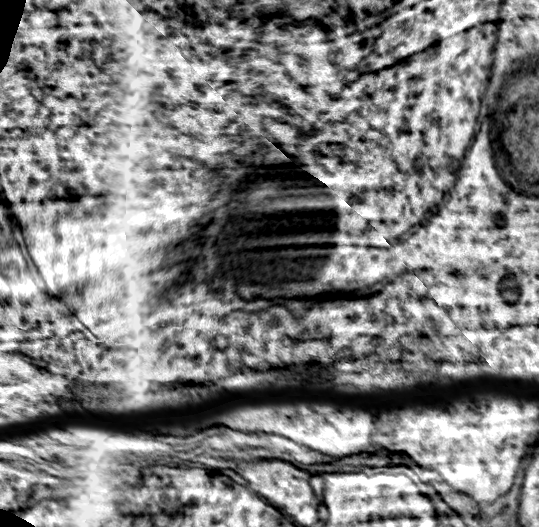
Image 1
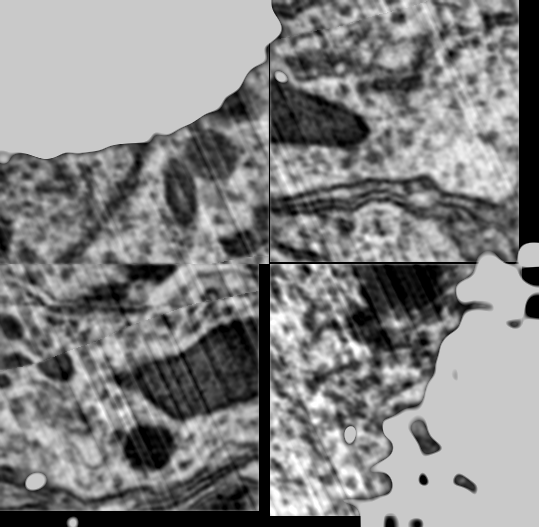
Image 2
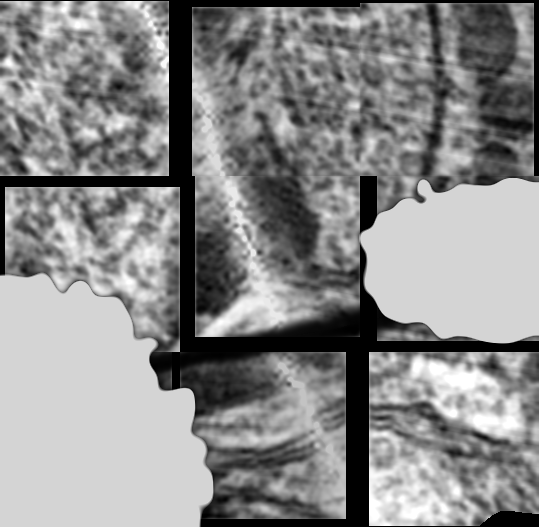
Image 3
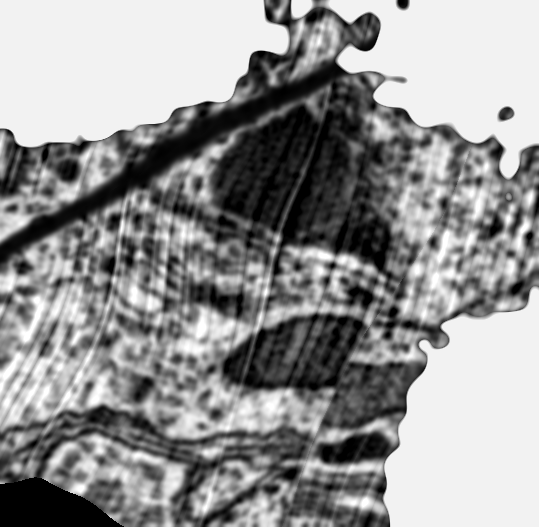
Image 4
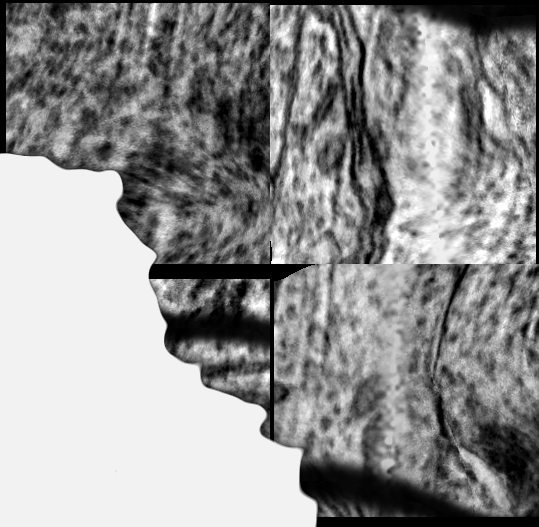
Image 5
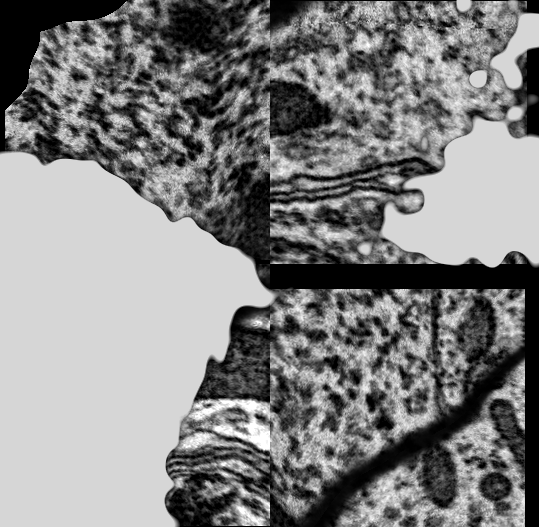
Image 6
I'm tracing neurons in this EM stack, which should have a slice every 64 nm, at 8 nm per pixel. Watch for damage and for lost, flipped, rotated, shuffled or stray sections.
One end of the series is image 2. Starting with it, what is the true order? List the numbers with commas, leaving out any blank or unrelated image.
2, 3, 6, 5, 4, 1

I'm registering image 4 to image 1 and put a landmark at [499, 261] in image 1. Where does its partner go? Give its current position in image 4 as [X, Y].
[56, 203]

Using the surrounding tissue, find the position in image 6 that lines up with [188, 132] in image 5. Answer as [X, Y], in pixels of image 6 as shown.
[185, 71]

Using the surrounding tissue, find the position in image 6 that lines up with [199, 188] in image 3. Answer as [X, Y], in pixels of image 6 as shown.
[203, 205]

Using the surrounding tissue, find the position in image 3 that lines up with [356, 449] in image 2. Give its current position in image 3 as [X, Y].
[137, 236]

